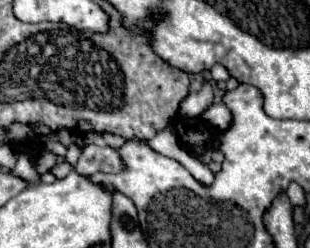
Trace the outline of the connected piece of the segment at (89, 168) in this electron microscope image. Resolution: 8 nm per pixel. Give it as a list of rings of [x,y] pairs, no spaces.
[[[88,144],[86,148],[82,148],[80,160],[74,168],[76,172],[82,172],[86,176],[96,174],[96,172],[106,172],[106,174],[116,174],[124,170],[122,158],[116,150],[112,148],[100,148],[96,144]]]

